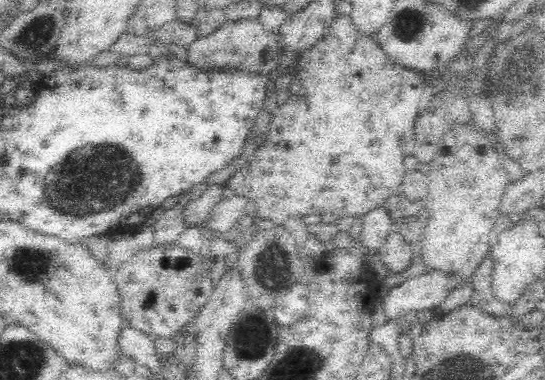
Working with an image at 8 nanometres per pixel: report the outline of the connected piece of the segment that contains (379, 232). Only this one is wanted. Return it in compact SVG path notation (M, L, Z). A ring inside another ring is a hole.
M381 207L362 217L360 233L362 250L366 250L366 253L375 253L375 250L383 246L390 229L394 226L394 217L393 213L388 213Z

